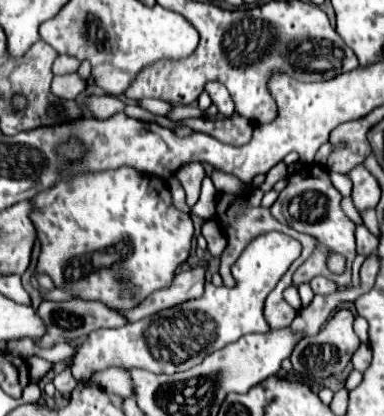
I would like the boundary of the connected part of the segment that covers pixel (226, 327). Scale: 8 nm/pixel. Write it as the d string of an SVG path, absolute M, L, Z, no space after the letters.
M269 232L255 238L231 268L235 278L233 288L213 286L207 282L201 298L193 298L191 302L161 310L151 318L143 318L121 328L95 330L95 334L89 334L87 340L79 346L73 358L73 378L77 382L87 382L95 372L109 366L145 368L155 374L183 372L203 362L207 354L221 350L245 334L267 332L269 324L263 318L263 302L279 278L287 272L291 262L299 258L299 254L301 244L287 234Z

